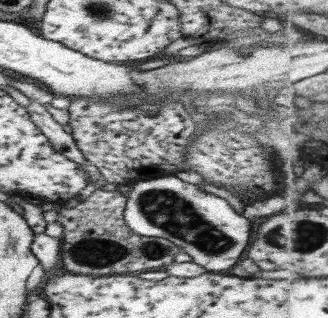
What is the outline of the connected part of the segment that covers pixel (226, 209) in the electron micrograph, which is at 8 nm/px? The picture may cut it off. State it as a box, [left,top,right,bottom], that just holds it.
[123,175,251,272]

